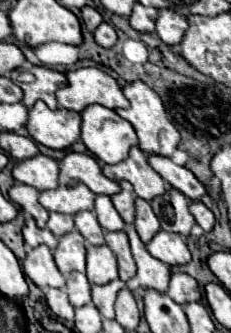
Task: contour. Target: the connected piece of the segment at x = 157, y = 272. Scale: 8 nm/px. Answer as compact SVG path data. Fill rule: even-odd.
M125 225L125 233L131 241L131 253L135 257L137 263L137 275L133 279L129 279L125 285L135 291L135 289L157 289L157 291L165 291L169 285L169 275L171 275L171 267L167 263L161 263L159 259L155 259L145 243L139 239L135 225Z

